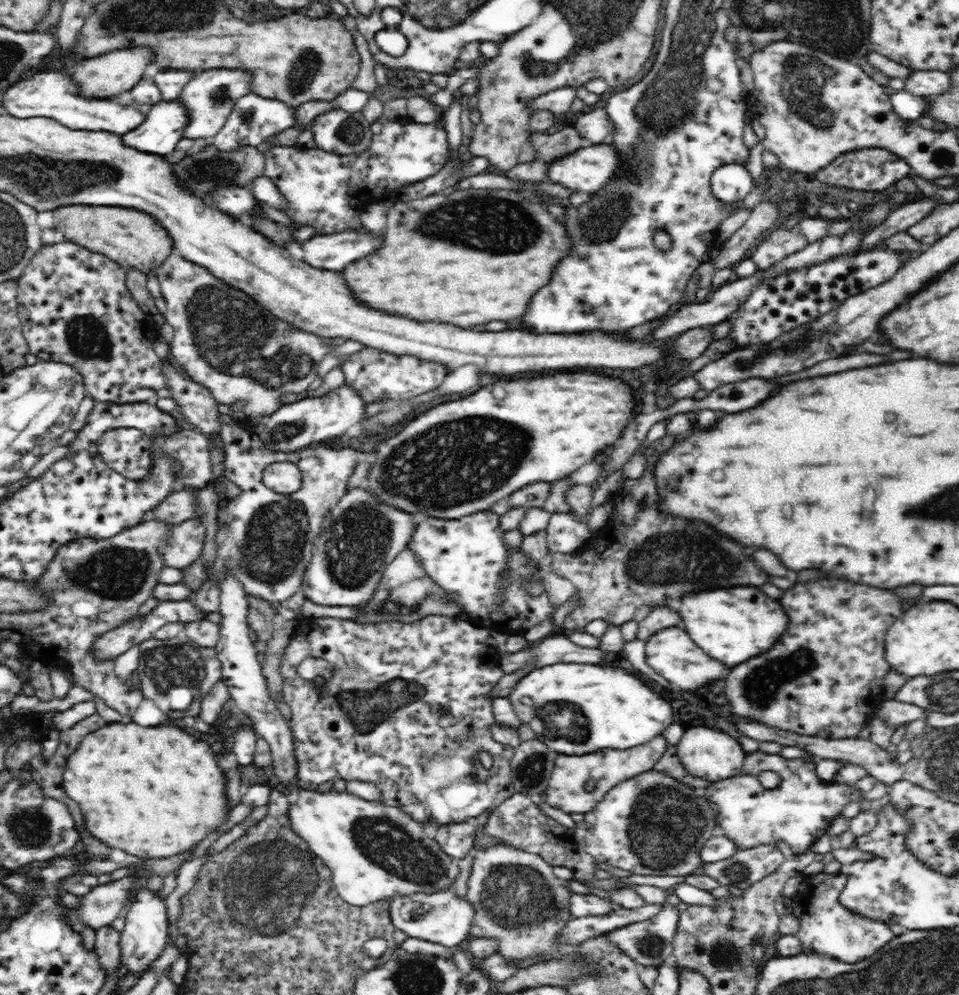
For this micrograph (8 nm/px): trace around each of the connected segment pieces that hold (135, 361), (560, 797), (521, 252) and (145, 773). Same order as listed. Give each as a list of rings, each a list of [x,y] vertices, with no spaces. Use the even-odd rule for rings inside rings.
[[[62,240],[60,243],[43,245],[36,252],[24,272],[17,278],[17,313],[21,320],[21,327],[29,346],[29,354],[36,355],[42,361],[64,362],[74,367],[82,376],[85,382],[85,394],[92,396],[96,402],[128,404],[137,402],[149,402],[156,405],[158,400],[158,390],[166,387],[167,377],[163,372],[162,360],[154,354],[152,338],[148,336],[150,330],[154,330],[150,326],[150,322],[146,324],[146,314],[142,314],[142,310],[138,308],[138,303],[132,296],[130,289],[126,285],[127,271],[117,262],[108,259],[103,254],[92,252],[84,246],[80,246],[75,242]]]
[[[660,735],[656,736],[652,742],[636,745],[634,748],[622,750],[604,748],[600,752],[584,753],[582,756],[560,754],[556,757],[556,768],[553,769],[548,788],[545,789],[545,802],[570,815],[590,812],[604,798],[605,793],[620,780],[640,776],[641,773],[654,768],[656,762],[666,752],[666,746],[668,746],[666,740]],[[589,781],[594,782],[592,790],[586,790],[586,784]]]
[[[468,189],[454,191],[450,196],[435,194],[418,200],[413,195],[408,199],[397,199],[387,212],[384,235],[385,244],[371,253],[372,256],[338,271],[356,298],[370,308],[406,316],[406,319],[420,323],[438,320],[465,329],[488,324],[492,320],[518,320],[524,314],[524,308],[528,308],[528,300],[544,288],[544,284],[548,284],[552,268],[556,268],[571,245],[569,232],[542,203],[509,189]],[[474,238],[482,240],[480,248],[472,244],[476,242]]]
[[[121,722],[106,724],[84,737],[84,740],[80,743],[80,748],[68,757],[63,773],[63,787],[68,798],[78,803],[85,820],[85,828],[90,835],[96,837],[111,849],[120,849],[144,859],[165,859],[182,853],[192,853],[206,836],[219,830],[228,821],[230,811],[234,806],[231,806],[229,800],[227,800],[225,785],[227,779],[225,776],[226,774],[218,765],[218,758],[212,747],[206,741],[192,738],[186,730],[180,732],[178,728],[174,728],[174,730],[172,728],[142,728],[136,723]]]

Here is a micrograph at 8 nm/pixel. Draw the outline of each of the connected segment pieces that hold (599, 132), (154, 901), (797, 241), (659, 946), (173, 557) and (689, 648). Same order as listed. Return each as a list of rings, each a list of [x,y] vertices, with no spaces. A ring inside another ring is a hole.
[[[604,108],[582,113],[573,126],[591,145],[608,145],[614,140],[614,123]]]
[[[140,888],[130,903],[128,912],[123,915],[125,927],[120,932],[120,962],[130,975],[137,978],[150,972],[154,961],[164,952],[168,942],[167,928],[168,916],[164,899],[146,888]]]
[[[773,228],[765,237],[753,247],[749,256],[757,270],[764,270],[774,266],[780,260],[800,252],[806,245],[806,237],[796,229]]]
[[[662,906],[658,914],[654,914],[648,920],[629,924],[628,926],[614,929],[609,932],[611,940],[620,950],[623,950],[630,958],[642,967],[663,965],[667,956],[673,953],[673,940],[677,933],[680,920],[680,911],[674,906]]]
[[[188,520],[182,524],[174,525],[172,534],[162,548],[162,555],[166,567],[175,569],[190,568],[202,556],[206,528],[200,520]]]
[[[664,628],[656,632],[648,641],[646,641],[646,662],[655,672],[676,684],[678,688],[686,690],[696,696],[696,690],[708,688],[712,682],[722,682],[726,666],[720,664],[718,660],[712,660],[706,656],[696,644],[692,644],[692,638],[682,630],[682,628]]]

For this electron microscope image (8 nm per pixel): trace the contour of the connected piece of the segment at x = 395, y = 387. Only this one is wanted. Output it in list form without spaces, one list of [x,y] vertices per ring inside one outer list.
[[[364,348],[348,355],[344,360],[346,362],[342,366],[342,372],[346,374],[346,385],[356,391],[366,403],[380,398],[411,400],[414,396],[438,388],[447,374],[446,365],[436,361],[423,361],[407,354],[380,352],[379,349]]]

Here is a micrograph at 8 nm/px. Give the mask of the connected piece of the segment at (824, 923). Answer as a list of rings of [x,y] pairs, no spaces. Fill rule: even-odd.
[[[817,873],[805,876],[806,882],[800,882],[798,889],[800,900],[794,902],[792,914],[798,917],[800,929],[797,937],[802,945],[802,952],[815,953],[823,957],[833,957],[847,964],[857,964],[877,952],[895,936],[890,927],[874,917],[864,917],[854,910],[848,909],[839,896],[847,883],[847,875]]]

